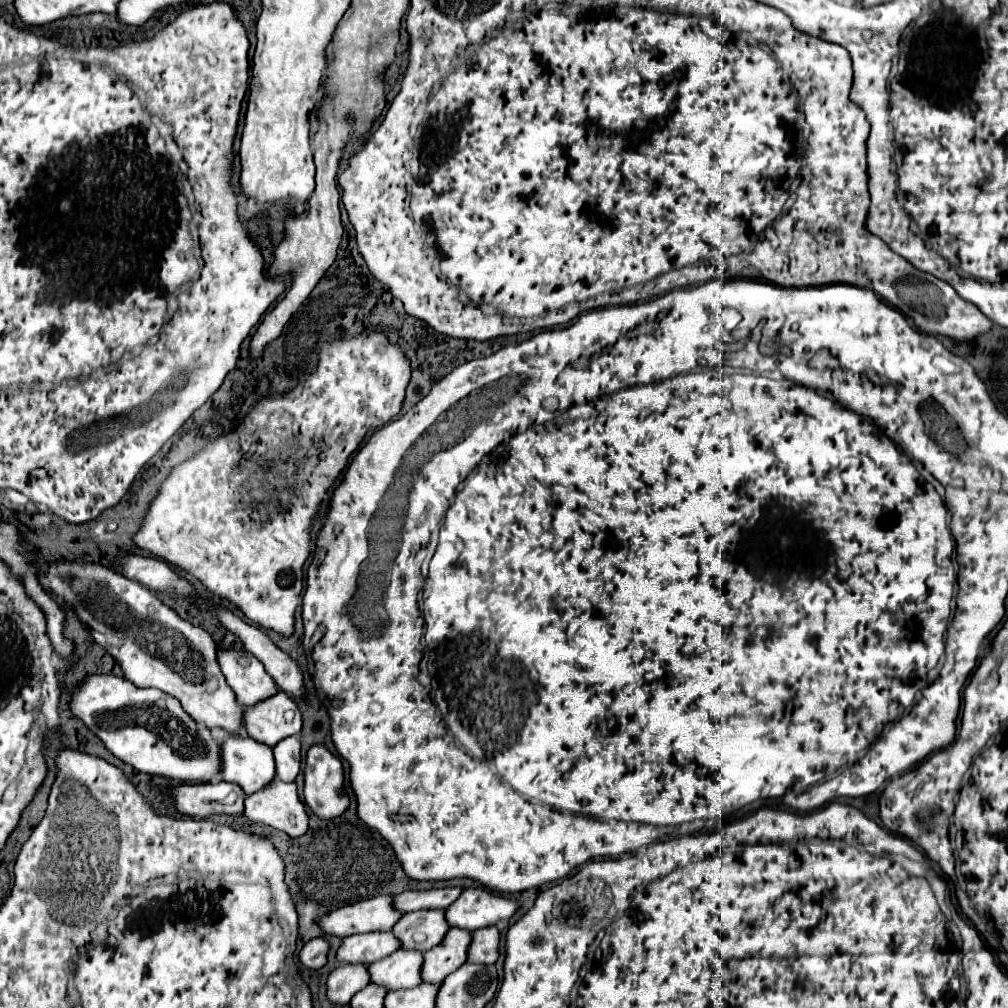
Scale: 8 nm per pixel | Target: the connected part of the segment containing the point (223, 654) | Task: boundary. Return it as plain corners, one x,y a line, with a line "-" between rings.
218,648
216,660
220,664
222,674
226,676
228,686
234,690
236,700
242,706
252,706
278,692
278,686
272,676
264,670
262,662
250,652

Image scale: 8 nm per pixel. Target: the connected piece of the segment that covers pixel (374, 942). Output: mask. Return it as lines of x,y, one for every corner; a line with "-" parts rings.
390,932
354,934
342,940
336,958
346,964
374,964
396,948
400,948
400,942

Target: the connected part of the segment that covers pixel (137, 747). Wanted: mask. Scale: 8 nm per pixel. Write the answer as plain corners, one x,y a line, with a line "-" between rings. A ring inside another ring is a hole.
92,674
78,682
74,688
70,710
88,726
90,732
94,732
104,742
104,746
116,758
140,772
168,776
178,782
208,782
220,770
220,746
212,738
210,730
198,730
196,722
180,708
180,704
156,688
138,688
114,674

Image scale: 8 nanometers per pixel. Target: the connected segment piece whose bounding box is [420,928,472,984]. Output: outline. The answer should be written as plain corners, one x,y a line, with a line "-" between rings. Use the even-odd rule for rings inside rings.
450,928
444,940
424,952
422,964
422,982
440,984
448,974
460,968
466,962
466,950
472,940
472,932
462,932
460,928

